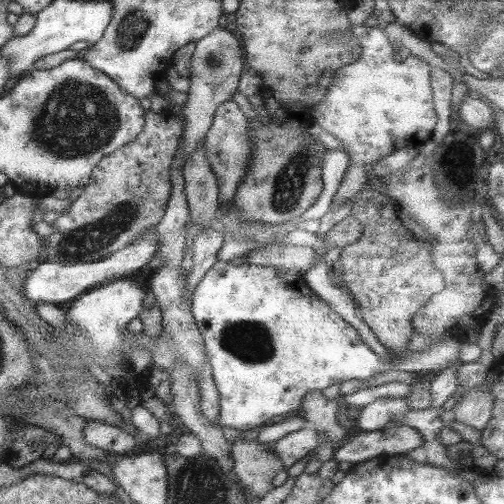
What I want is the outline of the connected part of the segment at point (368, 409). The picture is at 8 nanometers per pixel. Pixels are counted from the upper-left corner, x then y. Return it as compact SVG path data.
M377 398L373 402L360 409L357 418L353 421L355 425L365 432L379 431L389 422L391 416L409 412L403 398Z

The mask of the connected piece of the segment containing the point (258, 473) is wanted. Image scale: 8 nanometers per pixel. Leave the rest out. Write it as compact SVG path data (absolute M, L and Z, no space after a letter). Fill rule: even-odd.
M258 439L251 442L231 444L231 467L236 482L243 492L255 498L261 498L273 488L271 479L285 466L278 462L277 455L269 449L269 445L260 444Z

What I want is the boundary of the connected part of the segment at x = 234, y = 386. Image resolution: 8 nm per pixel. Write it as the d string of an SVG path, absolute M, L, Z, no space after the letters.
M215 262L195 286L189 308L203 338L211 378L219 396L219 425L234 431L245 432L261 427L275 416L296 410L303 395L311 390L323 390L344 380L367 380L385 370L434 375L459 361L457 352L461 343L452 336L443 336L441 341L431 343L429 349L423 351L392 355L389 361L379 359L378 354L363 344L354 327L309 290L295 269L279 270L267 263Z

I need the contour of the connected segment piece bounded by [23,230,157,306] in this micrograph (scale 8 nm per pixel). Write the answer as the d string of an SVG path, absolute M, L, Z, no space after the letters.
M151 230L97 262L60 265L56 262L41 261L35 270L29 272L23 284L23 295L35 304L43 302L43 304L65 306L91 289L115 280L129 278L132 272L139 270L143 264L147 264L155 256L155 252L157 252L157 236Z

